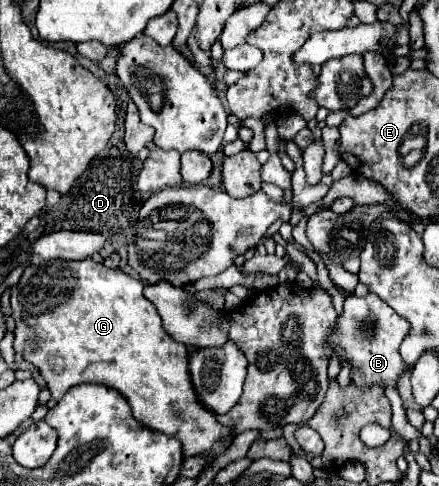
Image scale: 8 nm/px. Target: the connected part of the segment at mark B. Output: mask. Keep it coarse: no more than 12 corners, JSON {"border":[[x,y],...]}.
{"border":[[352,294],[324,350],[358,388],[396,388],[414,368],[398,350],[406,320]]}

